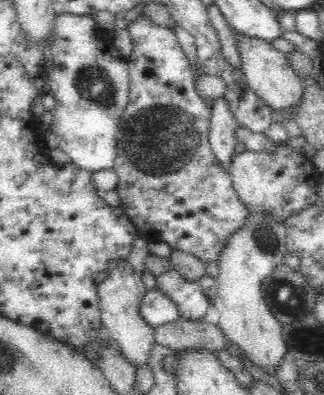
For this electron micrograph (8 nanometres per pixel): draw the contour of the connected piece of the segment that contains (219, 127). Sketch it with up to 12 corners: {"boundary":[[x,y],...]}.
{"boundary":[[226,98],[211,105],[209,144],[228,170],[238,122]]}

